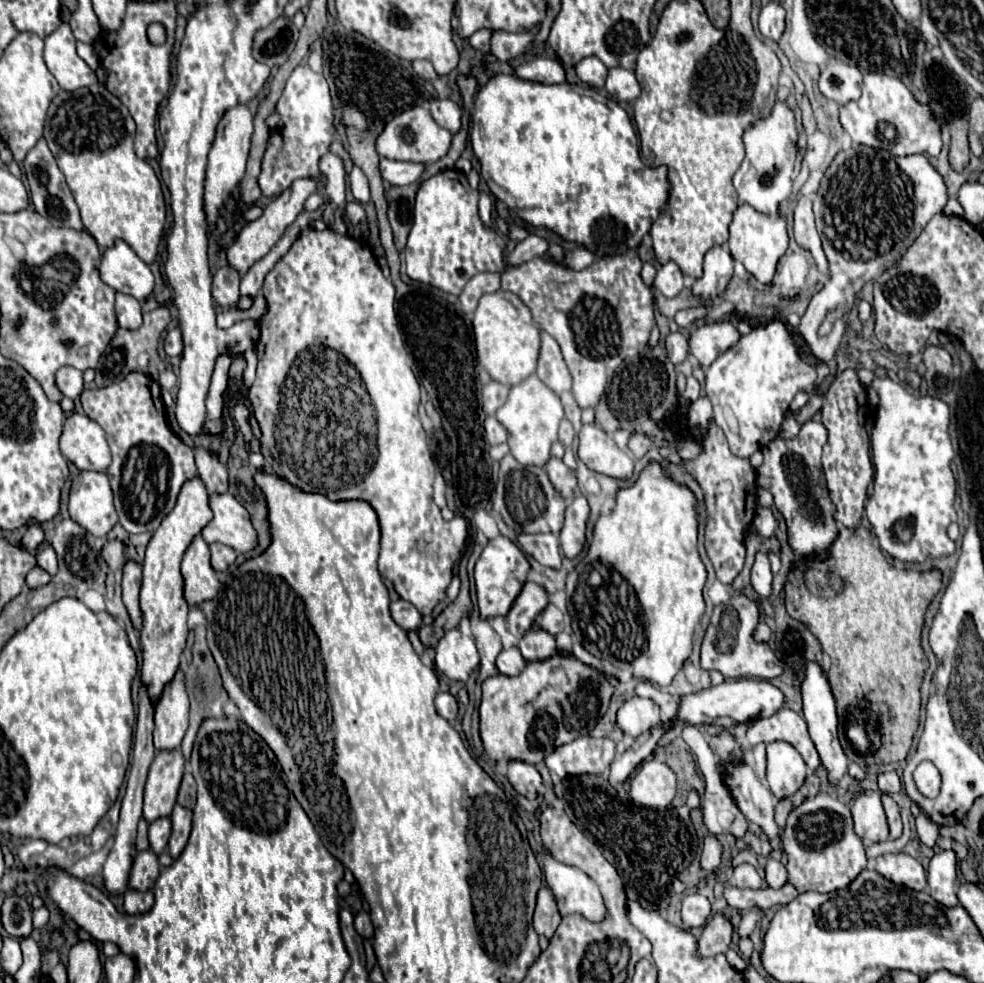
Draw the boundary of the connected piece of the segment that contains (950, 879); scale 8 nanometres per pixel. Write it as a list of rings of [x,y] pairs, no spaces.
[[[951,850],[937,852],[927,868],[929,894],[943,906],[957,906],[957,856]]]

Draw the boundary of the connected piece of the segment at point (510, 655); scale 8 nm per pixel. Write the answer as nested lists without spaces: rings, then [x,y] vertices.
[[[509,648],[509,650],[503,650],[499,656],[497,656],[497,670],[505,676],[517,676],[525,666],[525,660],[519,652],[519,648]]]

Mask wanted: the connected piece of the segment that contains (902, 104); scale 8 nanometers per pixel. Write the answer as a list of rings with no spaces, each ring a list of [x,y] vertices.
[[[871,72],[863,78],[861,98],[839,110],[839,122],[855,144],[887,150],[895,156],[925,154],[935,158],[943,148],[941,126],[933,114],[933,106],[915,100],[911,90],[899,78],[883,72]]]

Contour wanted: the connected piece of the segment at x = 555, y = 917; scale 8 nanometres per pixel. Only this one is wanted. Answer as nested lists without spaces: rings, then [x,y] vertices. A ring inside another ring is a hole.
[[[543,886],[537,894],[537,906],[533,912],[533,928],[539,936],[545,936],[549,940],[555,934],[559,922],[561,922],[561,916],[557,912],[553,894],[547,886]]]

